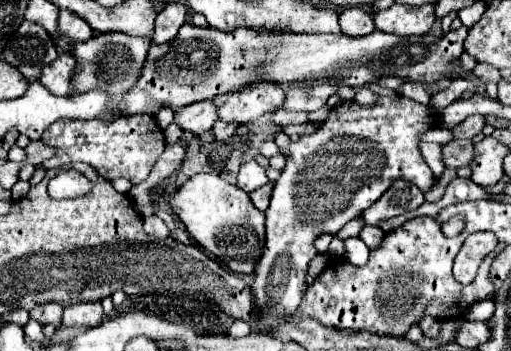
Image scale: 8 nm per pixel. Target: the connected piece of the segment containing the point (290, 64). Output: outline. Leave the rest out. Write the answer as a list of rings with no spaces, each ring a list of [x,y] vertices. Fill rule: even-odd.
[[[184,23],[170,43],[152,43],[144,73],[136,87],[128,91],[120,105],[120,113],[156,115],[160,107],[178,111],[180,107],[198,101],[198,97],[204,97],[206,101],[222,93],[242,91],[242,87],[250,87],[254,79],[274,79],[274,83],[282,83],[282,89],[286,91],[282,109],[310,113],[324,107],[328,97],[334,95],[340,85],[364,87],[380,77],[400,77],[420,83],[434,83],[450,77],[450,63],[464,51],[466,35],[468,27],[464,25],[436,39],[432,35],[398,37],[382,31],[364,37],[332,33],[270,33],[254,29],[234,29],[224,33],[212,27],[202,29]]]

